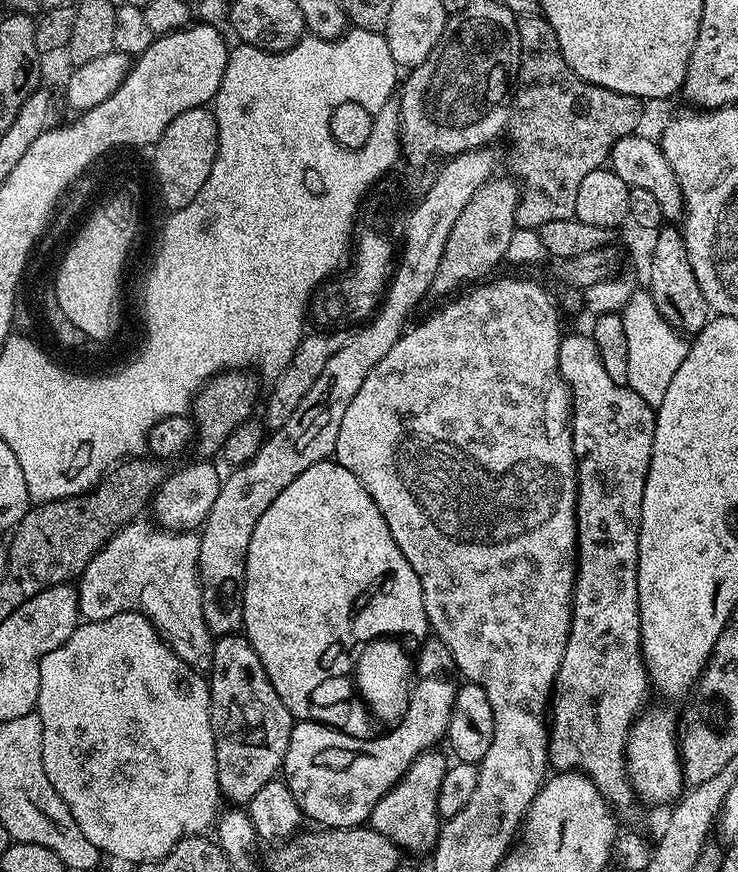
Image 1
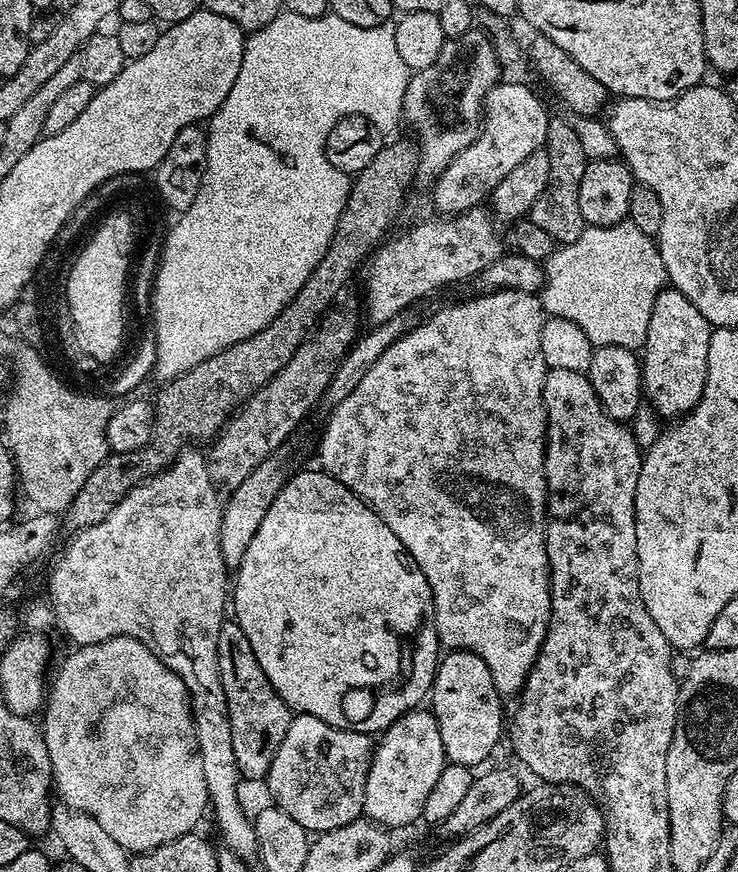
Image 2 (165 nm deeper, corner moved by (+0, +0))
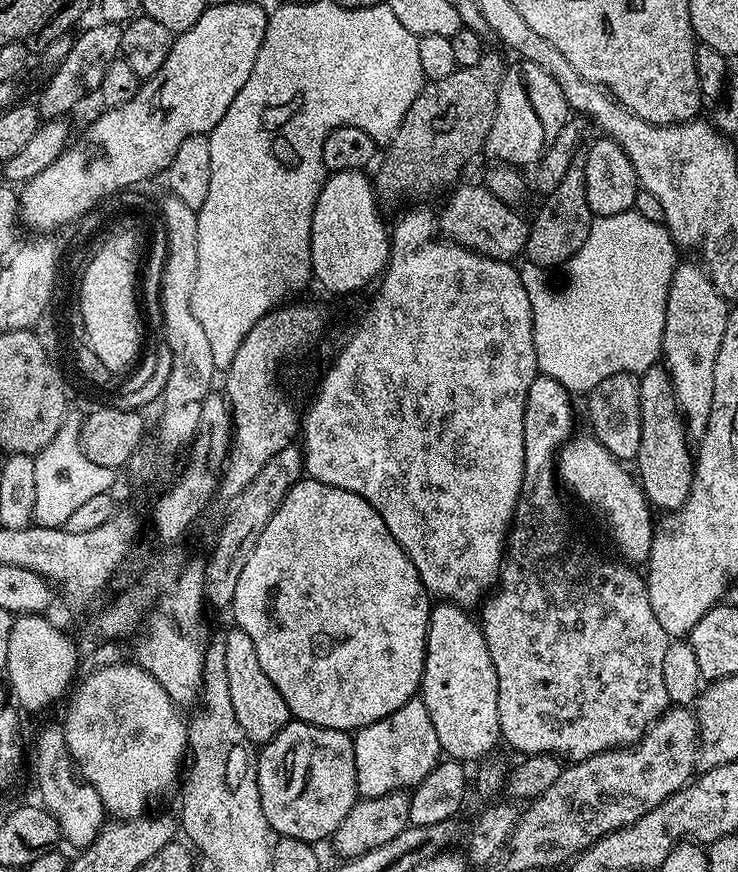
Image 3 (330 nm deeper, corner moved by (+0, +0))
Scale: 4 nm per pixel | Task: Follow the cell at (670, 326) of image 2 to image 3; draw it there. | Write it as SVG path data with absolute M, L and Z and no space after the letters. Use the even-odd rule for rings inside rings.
M657 366L639 373L641 388L642 434L634 472L640 481L649 505L661 513L675 512L686 502L692 489L694 448L690 443L688 428L674 394L674 386L667 368Z

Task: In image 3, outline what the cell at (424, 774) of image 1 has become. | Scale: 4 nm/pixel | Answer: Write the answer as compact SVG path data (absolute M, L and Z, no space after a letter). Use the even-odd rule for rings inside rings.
M410 699L406 706L398 706L394 714L355 733L356 795L378 798L382 794L417 788L422 778L426 778L426 774L430 774L441 759L438 734L434 734L434 722L430 722L430 710L426 710L423 699Z

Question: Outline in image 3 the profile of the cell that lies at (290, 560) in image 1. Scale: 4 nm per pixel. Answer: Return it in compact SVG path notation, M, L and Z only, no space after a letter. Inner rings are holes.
M302 478L288 491L286 498L282 498L282 506L278 506L278 510L274 510L274 518L266 522L266 530L258 534L254 542L254 554L250 554L250 562L246 562L242 575L238 578L238 587L234 589L230 615L236 619L233 620L235 627L250 634L254 651L258 654L258 663L262 665L262 670L266 670L266 678L274 682L278 694L282 694L289 713L295 719L352 734L394 714L398 706L406 706L406 702L419 693L426 658L430 611L428 600L430 601L430 593L424 589L414 562L410 562L402 546L398 546L394 534L386 530L386 522L382 522L378 510L374 510L374 506L370 506L366 498L358 498L358 494L350 494L350 490L342 490L338 486L326 486L317 480Z

